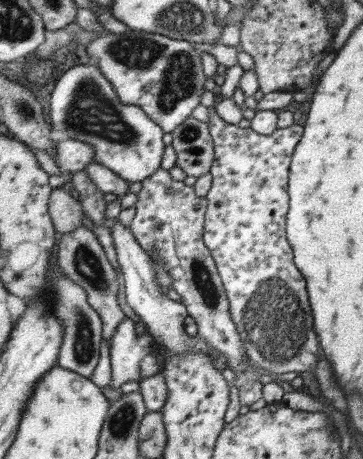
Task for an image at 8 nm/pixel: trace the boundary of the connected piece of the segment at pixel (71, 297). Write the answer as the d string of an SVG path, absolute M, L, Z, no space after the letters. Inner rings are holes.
M57 267L49 284L54 294L54 314L56 319L62 322L62 341L59 345L56 364L61 368L80 374L82 377L88 378L97 364L99 356L99 341L102 339L102 322L100 316L89 306L87 297L82 288L68 279L67 275L63 275Z

